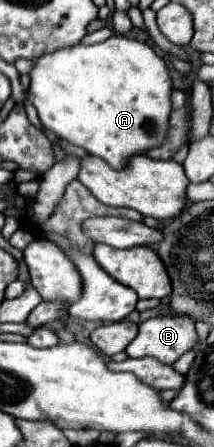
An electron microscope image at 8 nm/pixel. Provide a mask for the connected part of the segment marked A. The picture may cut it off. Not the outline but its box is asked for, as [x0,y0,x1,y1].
[27,34,173,170]

